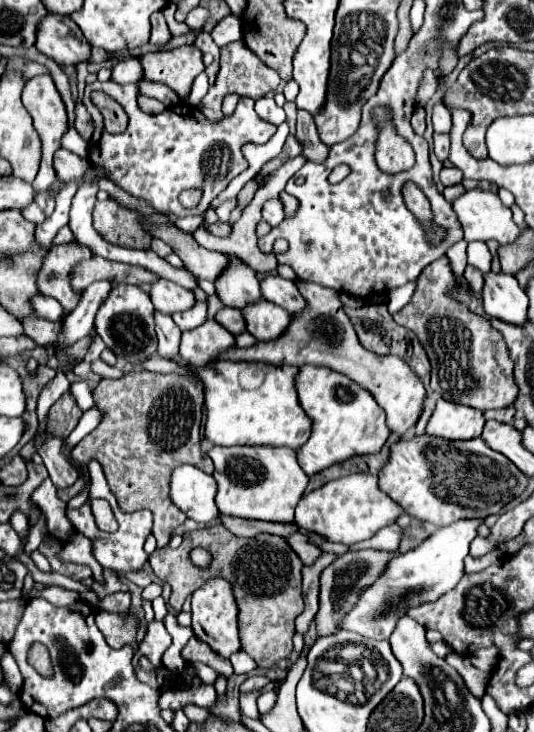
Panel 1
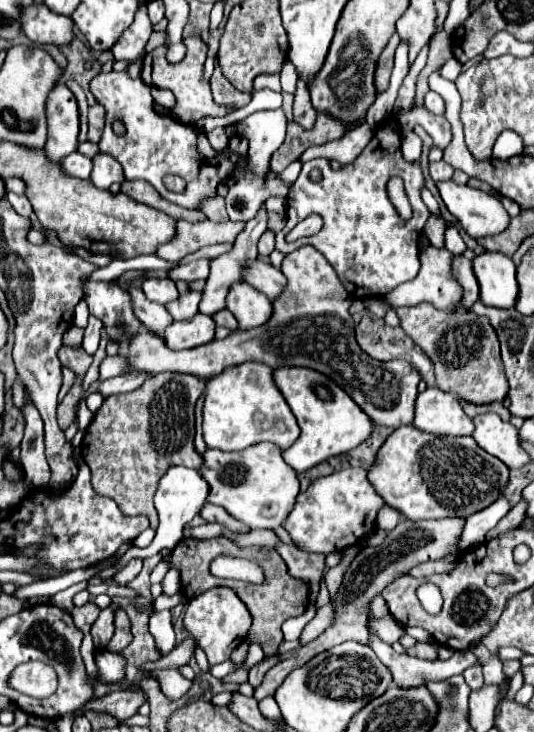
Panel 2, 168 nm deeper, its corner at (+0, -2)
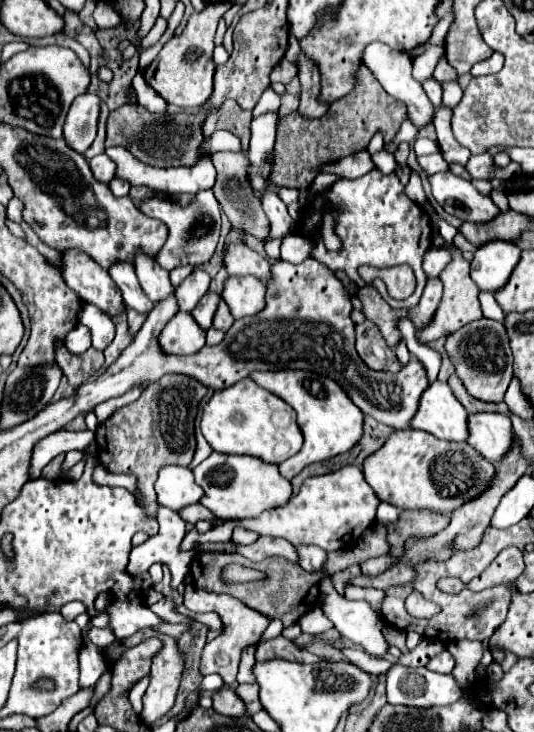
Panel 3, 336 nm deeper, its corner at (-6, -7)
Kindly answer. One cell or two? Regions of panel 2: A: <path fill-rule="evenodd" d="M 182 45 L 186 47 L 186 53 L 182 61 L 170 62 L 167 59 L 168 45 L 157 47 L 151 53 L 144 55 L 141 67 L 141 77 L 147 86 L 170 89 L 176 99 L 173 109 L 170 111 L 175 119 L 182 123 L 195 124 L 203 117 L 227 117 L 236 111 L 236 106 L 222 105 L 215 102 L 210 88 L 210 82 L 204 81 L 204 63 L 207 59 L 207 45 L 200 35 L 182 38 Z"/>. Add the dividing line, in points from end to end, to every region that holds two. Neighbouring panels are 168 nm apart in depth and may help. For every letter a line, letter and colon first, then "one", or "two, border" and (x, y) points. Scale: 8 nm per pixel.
A: one

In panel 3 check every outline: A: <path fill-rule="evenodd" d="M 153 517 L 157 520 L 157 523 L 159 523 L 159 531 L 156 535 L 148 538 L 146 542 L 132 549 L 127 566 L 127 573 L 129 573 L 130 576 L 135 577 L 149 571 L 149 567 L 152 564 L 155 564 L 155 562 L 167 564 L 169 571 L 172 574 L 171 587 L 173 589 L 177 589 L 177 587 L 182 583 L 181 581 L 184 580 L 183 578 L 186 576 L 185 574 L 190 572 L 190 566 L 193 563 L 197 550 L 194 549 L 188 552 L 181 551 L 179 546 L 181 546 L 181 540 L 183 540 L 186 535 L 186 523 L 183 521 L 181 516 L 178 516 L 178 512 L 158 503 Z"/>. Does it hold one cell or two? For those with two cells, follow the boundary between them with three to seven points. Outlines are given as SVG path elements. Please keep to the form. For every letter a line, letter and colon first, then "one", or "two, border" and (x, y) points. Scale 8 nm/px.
A: one

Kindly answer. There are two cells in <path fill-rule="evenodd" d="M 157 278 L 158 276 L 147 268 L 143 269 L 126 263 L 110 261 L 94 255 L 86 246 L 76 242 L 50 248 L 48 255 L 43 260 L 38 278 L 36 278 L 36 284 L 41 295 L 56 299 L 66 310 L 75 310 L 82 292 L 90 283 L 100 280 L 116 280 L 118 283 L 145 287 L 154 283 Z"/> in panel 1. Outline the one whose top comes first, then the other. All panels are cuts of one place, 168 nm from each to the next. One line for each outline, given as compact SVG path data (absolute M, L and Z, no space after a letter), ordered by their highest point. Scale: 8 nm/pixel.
M78 242L52 246L36 278L38 292L56 299L66 310L75 310L82 292L74 292L68 274L79 261L90 259L93 255L92 251Z
M98 255L79 261L68 274L74 292L84 292L90 283L100 280L116 280L118 283L145 287L154 283L157 278L158 276L147 268L113 262Z

